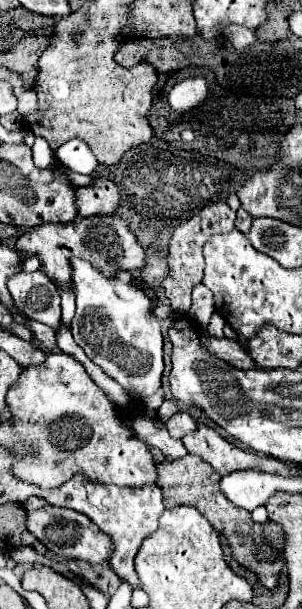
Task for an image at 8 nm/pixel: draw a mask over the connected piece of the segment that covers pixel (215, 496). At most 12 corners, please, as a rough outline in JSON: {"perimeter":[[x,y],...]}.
{"perimeter":[[199,456],[157,466],[165,508],[197,508],[267,588],[283,570],[281,532],[219,490]]}

